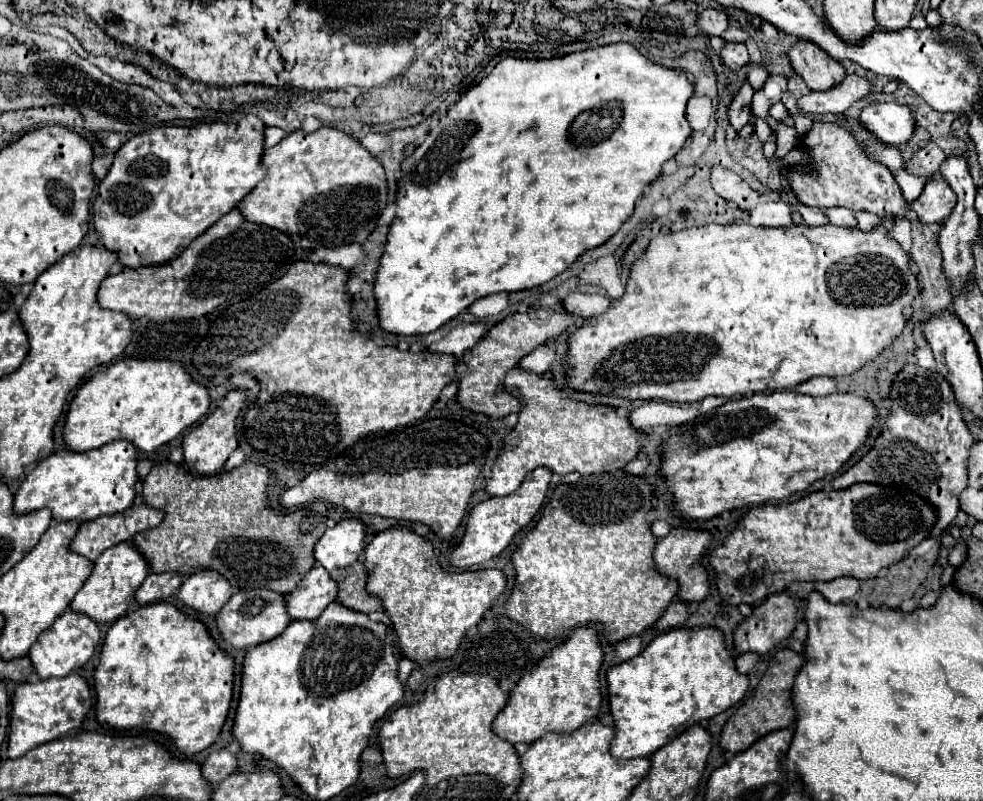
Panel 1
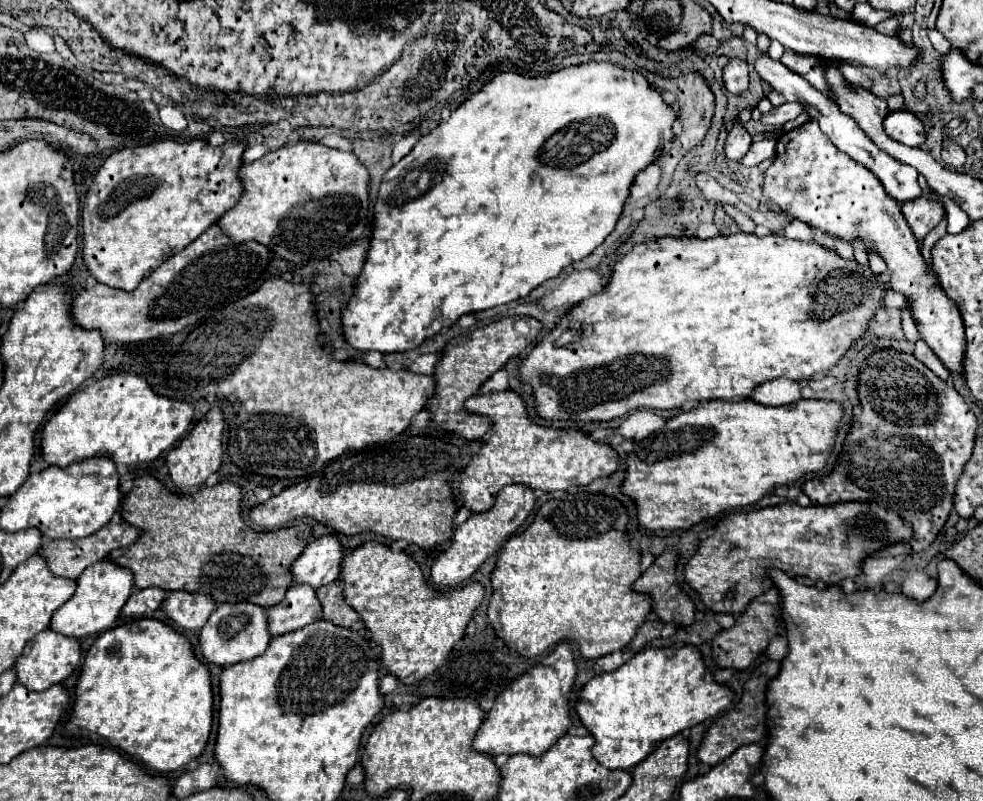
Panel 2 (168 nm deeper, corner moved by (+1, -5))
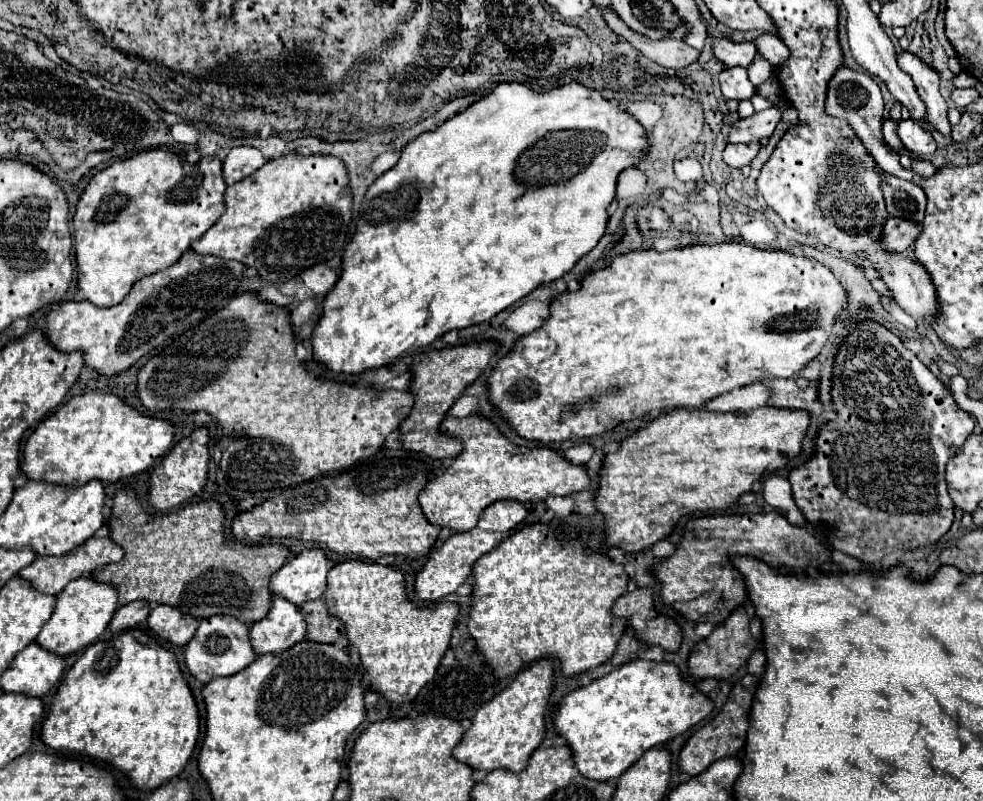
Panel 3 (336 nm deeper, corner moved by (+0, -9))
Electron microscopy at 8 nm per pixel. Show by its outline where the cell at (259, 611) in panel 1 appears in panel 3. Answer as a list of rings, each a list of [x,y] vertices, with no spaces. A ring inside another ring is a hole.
[[[213,615],[209,619],[201,619],[193,639],[185,645],[185,665],[189,673],[201,683],[209,683],[217,677],[235,675],[249,667],[255,659],[257,655],[249,643],[249,625],[227,615]]]

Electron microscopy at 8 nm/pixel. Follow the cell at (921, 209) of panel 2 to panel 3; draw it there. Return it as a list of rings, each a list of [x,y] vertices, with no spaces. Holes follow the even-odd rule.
[[[889,217],[881,227],[881,245],[885,245],[889,253],[903,253],[915,243],[919,233],[921,229],[917,225],[899,217]]]

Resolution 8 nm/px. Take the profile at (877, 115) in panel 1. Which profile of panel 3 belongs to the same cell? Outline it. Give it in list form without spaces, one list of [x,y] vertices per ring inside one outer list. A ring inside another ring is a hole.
[[[913,119],[899,121],[899,137],[901,137],[903,145],[909,151],[917,153],[917,157],[929,157],[929,155],[933,155],[939,149],[939,145],[933,139],[933,135],[929,131],[925,131]]]

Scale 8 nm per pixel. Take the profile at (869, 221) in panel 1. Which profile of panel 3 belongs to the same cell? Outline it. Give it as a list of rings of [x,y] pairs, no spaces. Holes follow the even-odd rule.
[[[880,295],[880,301],[886,311],[889,312],[897,322],[903,324],[912,331],[917,331],[917,323],[915,320],[905,313],[893,299]]]

